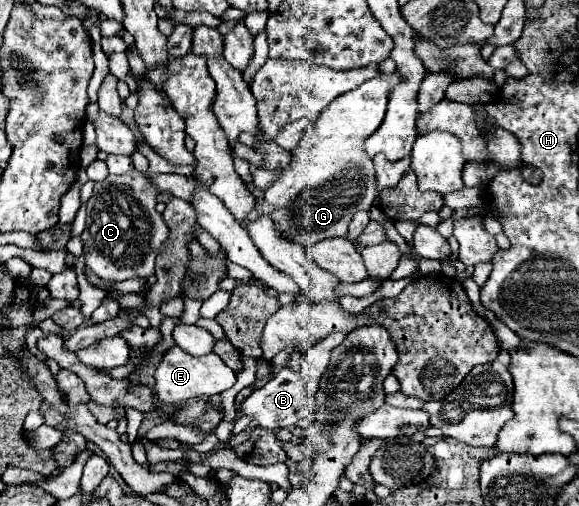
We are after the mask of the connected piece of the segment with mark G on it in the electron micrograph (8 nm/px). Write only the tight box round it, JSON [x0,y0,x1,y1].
[248,73,402,247]

